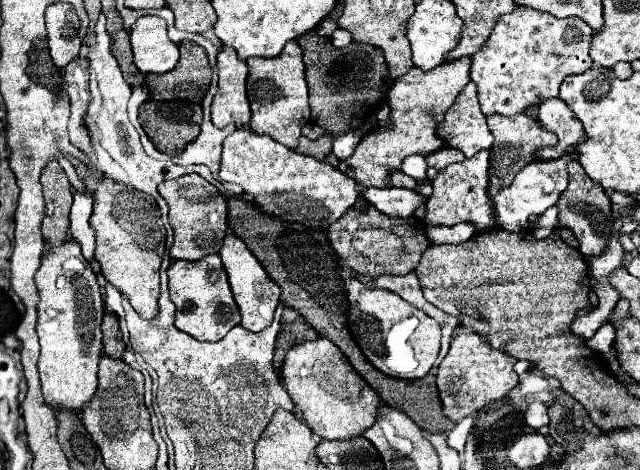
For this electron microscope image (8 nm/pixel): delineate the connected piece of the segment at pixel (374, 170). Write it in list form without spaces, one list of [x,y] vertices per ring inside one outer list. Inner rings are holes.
[[[458,58],[444,62],[428,72],[420,68],[410,68],[404,76],[400,76],[388,90],[388,106],[394,128],[390,132],[376,128],[366,134],[358,144],[356,152],[346,160],[346,164],[354,170],[356,180],[364,186],[386,188],[386,174],[390,170],[398,170],[402,160],[410,154],[432,154],[444,148],[444,142],[436,136],[436,124],[442,120],[444,112],[452,106],[456,94],[470,82],[470,58]]]

